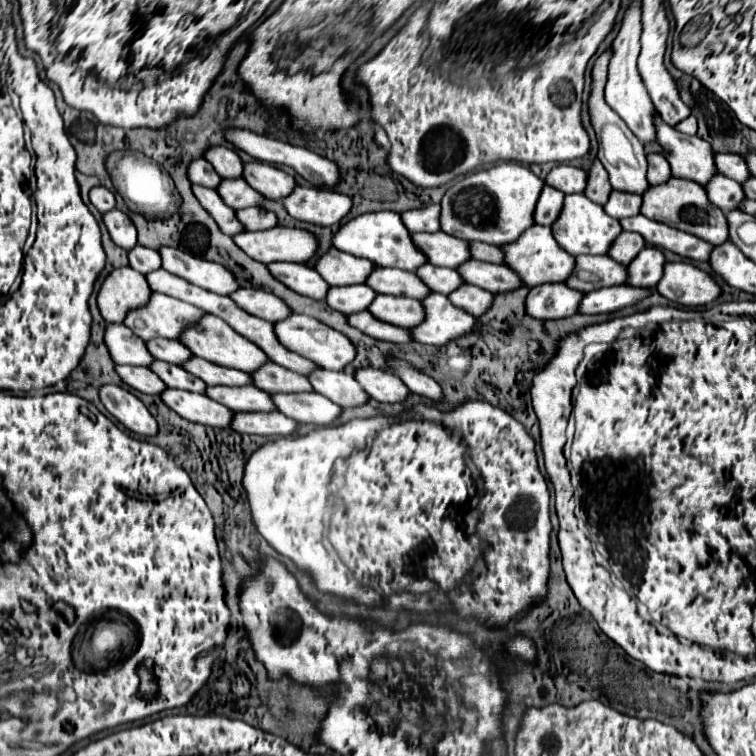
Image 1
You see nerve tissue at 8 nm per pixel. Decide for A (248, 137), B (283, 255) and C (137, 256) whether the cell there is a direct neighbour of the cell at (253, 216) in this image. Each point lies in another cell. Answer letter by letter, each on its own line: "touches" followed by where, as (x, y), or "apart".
A: apart
B: touches (260, 229)
C: apart

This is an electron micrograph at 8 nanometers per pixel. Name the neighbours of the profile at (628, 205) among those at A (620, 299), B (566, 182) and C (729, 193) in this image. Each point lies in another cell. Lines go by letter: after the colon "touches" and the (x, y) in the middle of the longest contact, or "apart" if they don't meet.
A: apart
B: apart
C: apart

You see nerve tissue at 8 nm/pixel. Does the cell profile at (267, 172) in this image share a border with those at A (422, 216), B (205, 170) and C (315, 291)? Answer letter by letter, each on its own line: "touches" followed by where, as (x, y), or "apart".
A: apart
B: apart
C: apart

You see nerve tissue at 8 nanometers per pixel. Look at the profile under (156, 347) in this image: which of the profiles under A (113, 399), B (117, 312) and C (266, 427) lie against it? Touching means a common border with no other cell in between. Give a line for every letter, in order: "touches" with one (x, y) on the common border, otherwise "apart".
A: apart
B: apart
C: apart

